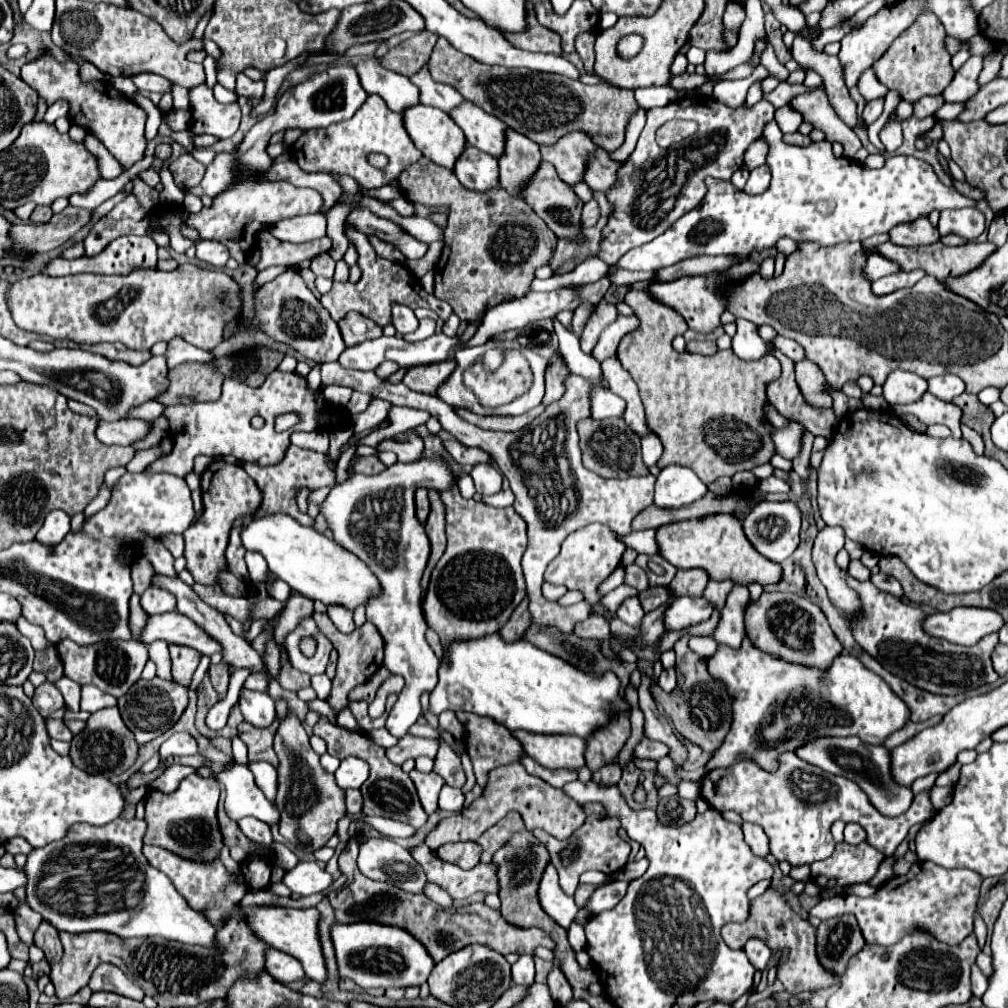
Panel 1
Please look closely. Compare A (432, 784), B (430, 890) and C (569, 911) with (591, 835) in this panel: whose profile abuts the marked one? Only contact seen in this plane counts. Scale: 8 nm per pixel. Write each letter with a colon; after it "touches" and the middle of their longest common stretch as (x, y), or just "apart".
A: apart
B: apart
C: touches (559, 881)

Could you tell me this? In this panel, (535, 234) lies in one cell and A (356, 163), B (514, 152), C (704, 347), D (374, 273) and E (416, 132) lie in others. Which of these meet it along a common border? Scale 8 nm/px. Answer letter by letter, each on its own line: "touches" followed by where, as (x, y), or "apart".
A: touches (406, 166)
B: touches (507, 189)
C: apart
D: touches (445, 301)
E: touches (436, 163)

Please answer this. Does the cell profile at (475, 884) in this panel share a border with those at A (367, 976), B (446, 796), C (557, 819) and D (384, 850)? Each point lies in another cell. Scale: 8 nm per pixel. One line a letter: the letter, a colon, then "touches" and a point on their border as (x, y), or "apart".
A: apart
B: apart
C: touches (429, 847)
D: touches (419, 864)

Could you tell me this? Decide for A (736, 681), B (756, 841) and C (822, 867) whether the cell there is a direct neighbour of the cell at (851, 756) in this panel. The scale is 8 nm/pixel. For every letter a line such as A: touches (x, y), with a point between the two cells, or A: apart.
A: touches (840, 736)
B: apart
C: apart

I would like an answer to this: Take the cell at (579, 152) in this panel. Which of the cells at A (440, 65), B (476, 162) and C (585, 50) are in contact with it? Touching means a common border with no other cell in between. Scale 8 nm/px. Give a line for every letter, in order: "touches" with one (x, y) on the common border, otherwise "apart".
A: touches (573, 131)
B: apart
C: apart

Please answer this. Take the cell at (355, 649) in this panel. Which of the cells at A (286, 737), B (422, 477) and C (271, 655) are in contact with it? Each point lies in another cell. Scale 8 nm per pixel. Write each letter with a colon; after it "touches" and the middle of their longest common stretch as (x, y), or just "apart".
A: apart
B: touches (382, 639)
C: apart

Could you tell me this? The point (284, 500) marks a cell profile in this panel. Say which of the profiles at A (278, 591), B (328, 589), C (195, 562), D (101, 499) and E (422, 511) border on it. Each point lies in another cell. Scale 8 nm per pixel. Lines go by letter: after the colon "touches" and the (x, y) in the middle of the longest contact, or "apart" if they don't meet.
A: apart
B: touches (290, 515)
C: touches (256, 483)
D: apart
E: apart

